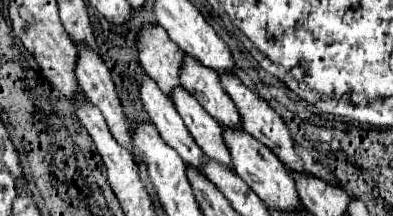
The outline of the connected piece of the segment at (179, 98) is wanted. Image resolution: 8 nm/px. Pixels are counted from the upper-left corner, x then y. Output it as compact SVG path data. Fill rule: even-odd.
M173 87L171 99L177 113L185 121L189 133L193 135L195 143L203 149L203 153L219 163L231 165L219 123L197 103L197 99L193 99L193 95L189 95L189 91L185 91L185 87Z

